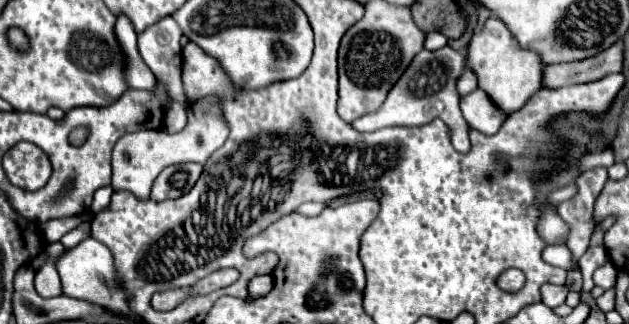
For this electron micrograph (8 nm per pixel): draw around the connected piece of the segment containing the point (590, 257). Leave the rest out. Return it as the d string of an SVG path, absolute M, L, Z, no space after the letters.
M590 245L584 253L584 257L580 257L580 269L582 269L582 277L584 277L584 285L582 285L584 293L590 293L590 287L594 287L592 271L606 261L608 261L608 251L602 245Z

